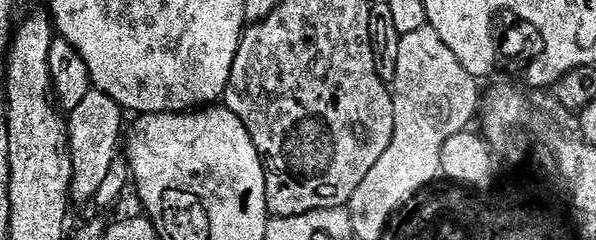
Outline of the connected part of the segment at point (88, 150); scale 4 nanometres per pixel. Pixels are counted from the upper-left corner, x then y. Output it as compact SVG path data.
M91 90L84 94L80 106L69 109L70 153L72 154L72 170L74 182L72 192L75 197L94 196L102 192L104 178L108 178L108 170L112 170L112 162L119 159L118 143L123 143L122 116L124 109L104 92Z

